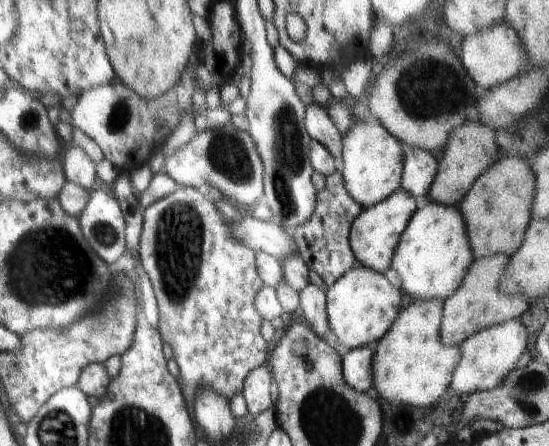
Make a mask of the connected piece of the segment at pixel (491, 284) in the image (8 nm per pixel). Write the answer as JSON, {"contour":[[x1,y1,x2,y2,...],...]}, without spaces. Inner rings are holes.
{"contour":[[494,254,470,264,462,285,443,301,439,329,439,340,442,345,460,345,466,338,482,330,510,320,520,319,522,313,528,309,528,302,523,296,503,296,499,292,499,279,504,273,509,258,503,254]]}

